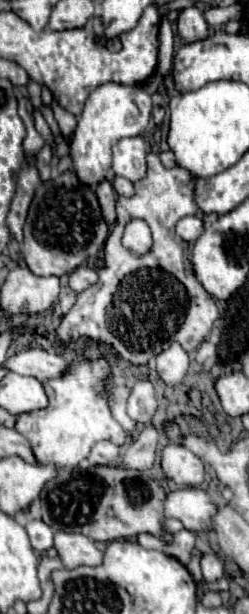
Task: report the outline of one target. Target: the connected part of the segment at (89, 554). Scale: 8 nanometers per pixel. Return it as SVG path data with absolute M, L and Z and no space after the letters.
M56 532L54 548L64 568L68 570L78 568L78 566L98 566L102 562L102 550L94 544L94 540L82 534Z

